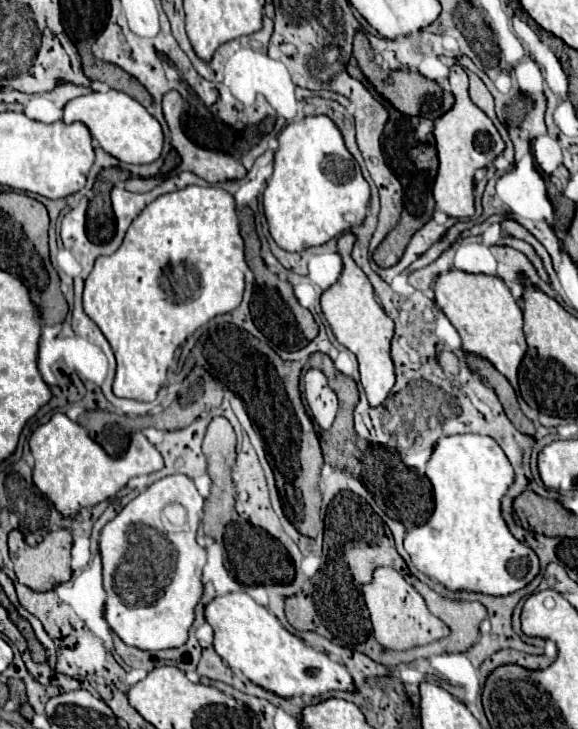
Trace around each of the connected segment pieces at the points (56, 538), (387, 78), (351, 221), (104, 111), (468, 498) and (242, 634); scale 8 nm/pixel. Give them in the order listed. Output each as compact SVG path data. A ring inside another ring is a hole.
M58 528L50 530L44 540L36 546L30 546L24 542L20 530L12 530L8 534L8 548L10 548L10 558L14 562L14 572L18 576L18 582L26 584L32 590L52 590L58 584L66 582L72 576L70 568L70 548L72 548L72 532L68 528Z
M358 30L358 34L354 34L354 58L356 58L358 66L360 66L360 70L374 84L374 88L386 100L390 100L392 106L396 110L400 110L402 114L408 114L408 116L426 116L430 120L436 120L438 116L442 116L450 108L450 104L444 104L444 90L434 80L428 80L420 72L410 72L410 70L382 70L374 62L370 42L368 42L368 38L366 38L366 34L362 30Z
M306 116L288 124L278 136L278 150L274 160L274 174L264 190L264 214L274 242L286 252L300 252L310 246L320 246L330 238L338 238L352 226L362 224L370 200L370 186L364 180L358 162L348 152L340 128L326 116Z
M118 90L90 92L86 96L78 96L70 100L64 106L62 122L64 124L82 122L104 152L126 164L150 164L158 160L162 152L164 138L158 120L152 118L142 104L138 104L134 98Z
M480 434L440 438L426 462L426 478L432 484L434 510L426 524L408 528L404 536L414 566L450 590L506 596L530 584L538 574L538 558L510 534L500 514L500 500L514 482L502 448Z
M246 592L216 596L206 604L204 616L214 628L214 650L218 656L232 670L240 670L248 680L278 696L320 696L330 690L354 690L352 676L342 664L306 646Z

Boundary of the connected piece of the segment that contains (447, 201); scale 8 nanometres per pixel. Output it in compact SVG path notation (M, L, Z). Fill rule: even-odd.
M460 64L450 68L450 86L454 94L454 106L438 118L434 124L434 138L438 150L438 174L434 178L432 194L436 200L436 208L454 218L470 218L474 214L474 184L472 174L478 168L488 166L502 150L504 142L494 128L492 120L470 100L468 96L468 76Z

